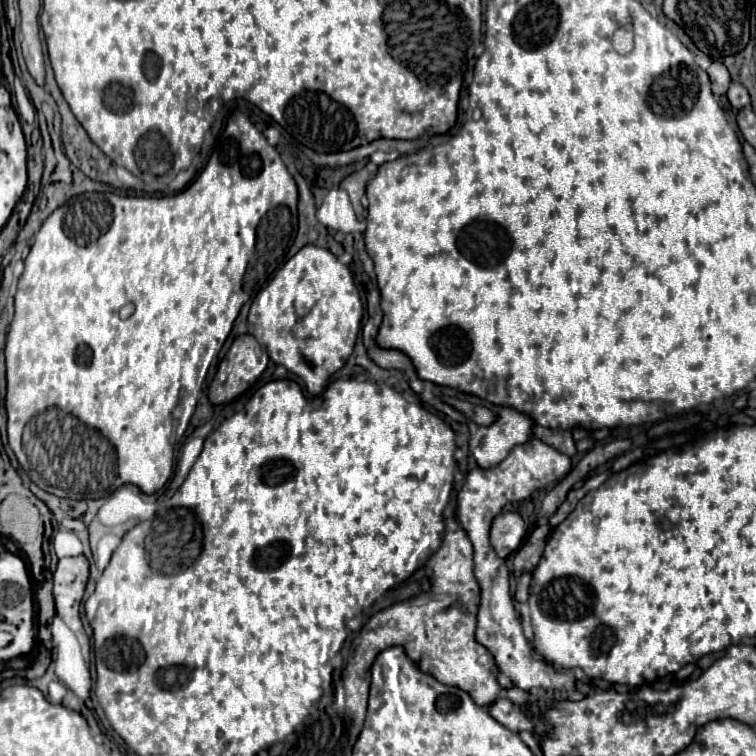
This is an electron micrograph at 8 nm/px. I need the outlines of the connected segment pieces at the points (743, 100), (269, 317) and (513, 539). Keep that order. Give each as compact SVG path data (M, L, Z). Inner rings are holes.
M730 83L728 101L730 101L732 109L742 109L742 107L750 105L750 95L748 95L748 91L746 91L744 85L740 85L740 83Z
M306 245L254 297L247 319L248 333L274 363L296 373L310 395L320 395L330 375L342 369L354 351L364 308L350 269L328 249Z
M502 513L492 523L490 545L494 547L500 559L506 559L520 547L524 535L526 535L526 527L522 517L518 513Z

